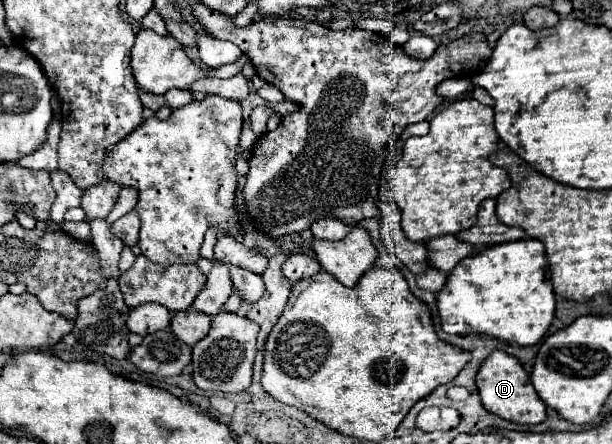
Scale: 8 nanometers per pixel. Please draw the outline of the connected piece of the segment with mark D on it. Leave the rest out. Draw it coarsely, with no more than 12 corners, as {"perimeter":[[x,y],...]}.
{"perimeter":[[492,351],[476,373],[486,411],[522,425],[546,405],[514,355]]}

